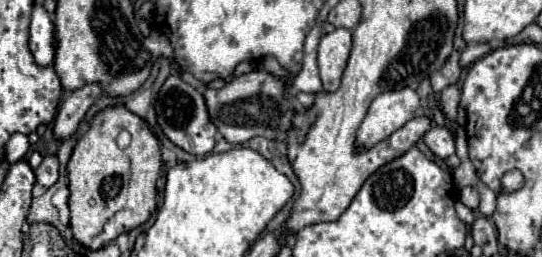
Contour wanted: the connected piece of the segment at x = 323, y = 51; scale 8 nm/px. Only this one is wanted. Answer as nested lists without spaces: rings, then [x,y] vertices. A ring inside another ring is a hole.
[[[335,28],[333,32],[321,38],[317,64],[319,64],[323,90],[335,92],[341,86],[341,76],[347,66],[349,52],[351,52],[351,30]]]

